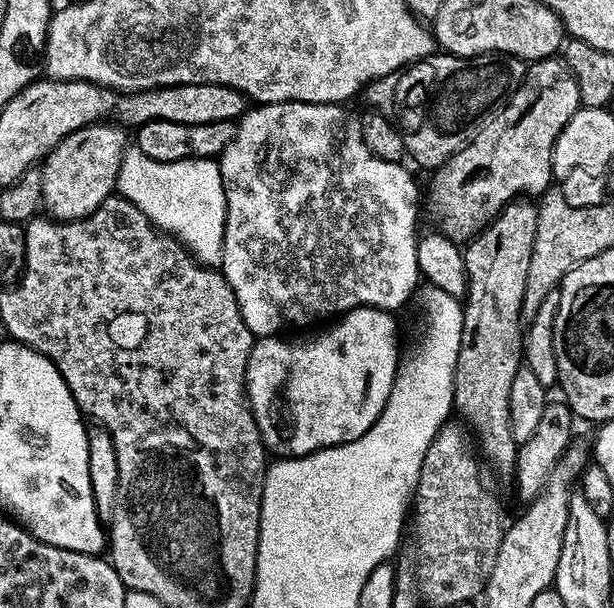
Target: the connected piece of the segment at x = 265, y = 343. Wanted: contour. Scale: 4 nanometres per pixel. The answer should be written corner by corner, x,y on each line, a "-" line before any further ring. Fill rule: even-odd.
354,308
345,316
335,319
331,328
318,332
315,336
306,336
303,340
285,340
285,335
275,334
255,339
254,349
250,351
250,357
246,363
246,396
250,400
250,408
258,423
258,429
262,435
267,449
279,457
308,456
312,452
319,452
321,448
333,448
335,444
347,444
356,438
360,438
378,420
379,414
386,409
386,403
390,397
390,391
395,377
400,372
398,364
398,324
395,317
383,308

